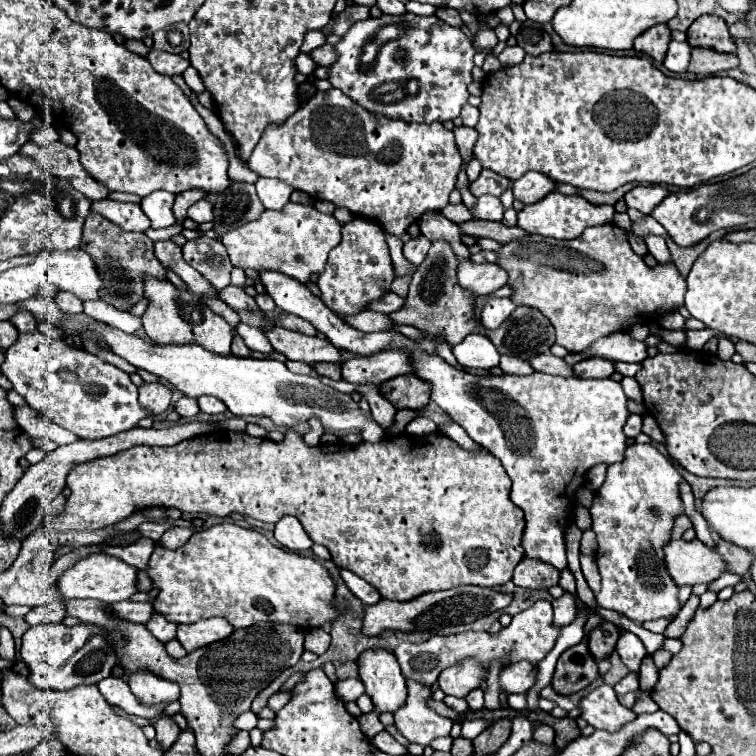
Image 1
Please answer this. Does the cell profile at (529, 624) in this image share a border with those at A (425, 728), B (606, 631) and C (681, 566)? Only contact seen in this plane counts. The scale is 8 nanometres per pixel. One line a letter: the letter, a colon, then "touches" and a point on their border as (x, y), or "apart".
A: touches (418, 681)
B: apart
C: apart

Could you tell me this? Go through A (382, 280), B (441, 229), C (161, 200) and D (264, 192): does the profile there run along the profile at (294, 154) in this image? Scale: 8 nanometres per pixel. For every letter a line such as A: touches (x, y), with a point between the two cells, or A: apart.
A: touches (372, 220)
B: touches (428, 211)
C: apart
D: touches (279, 179)

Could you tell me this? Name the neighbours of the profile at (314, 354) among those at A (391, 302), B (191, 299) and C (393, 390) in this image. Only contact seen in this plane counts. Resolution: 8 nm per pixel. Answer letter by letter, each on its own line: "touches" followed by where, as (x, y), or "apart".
A: apart
B: apart
C: apart

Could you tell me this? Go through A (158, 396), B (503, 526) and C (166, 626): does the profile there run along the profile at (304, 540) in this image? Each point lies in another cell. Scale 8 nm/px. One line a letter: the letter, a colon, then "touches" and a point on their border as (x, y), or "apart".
A: apart
B: touches (299, 523)
C: apart

